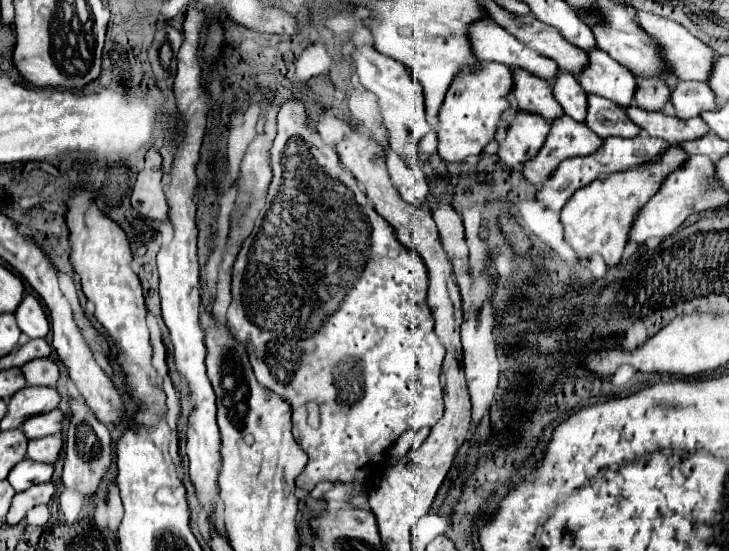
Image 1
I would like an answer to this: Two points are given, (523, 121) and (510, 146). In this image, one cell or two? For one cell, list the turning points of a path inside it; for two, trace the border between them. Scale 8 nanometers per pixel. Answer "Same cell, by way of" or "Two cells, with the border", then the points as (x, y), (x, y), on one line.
Same cell, by way of (511, 138)

